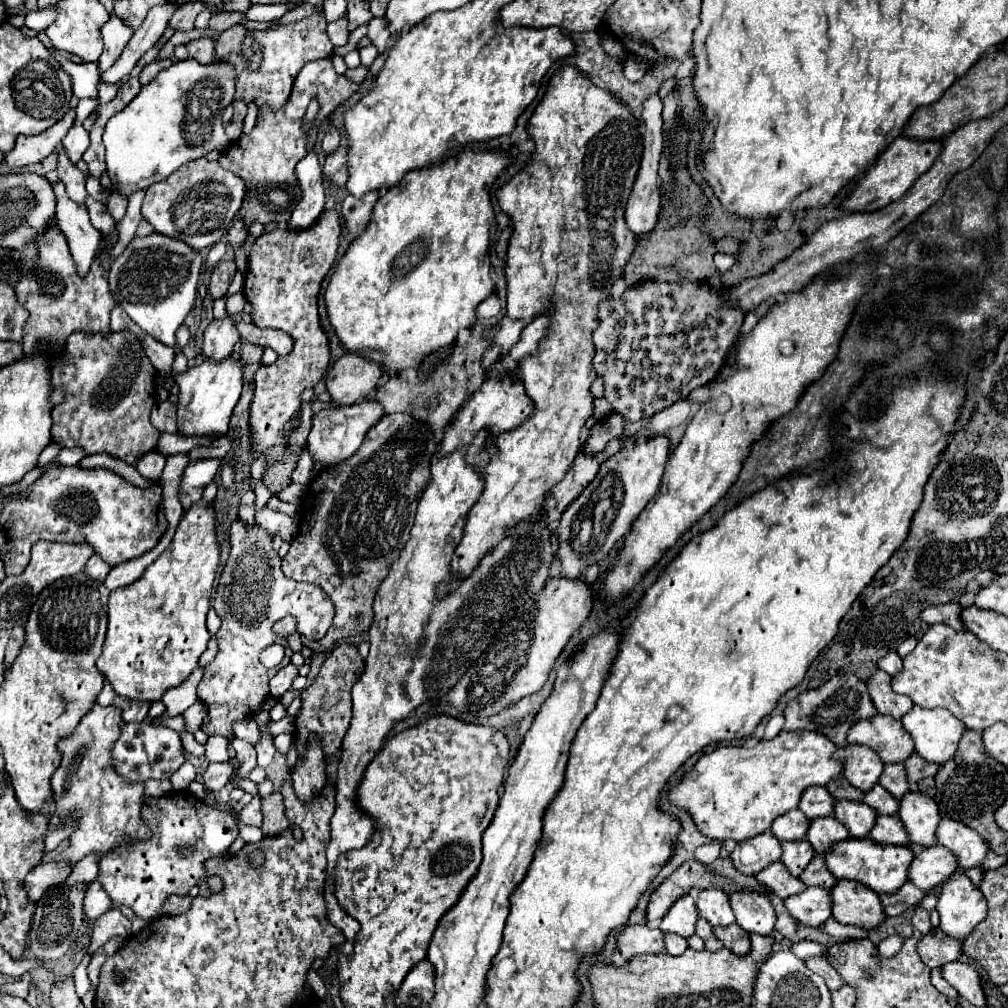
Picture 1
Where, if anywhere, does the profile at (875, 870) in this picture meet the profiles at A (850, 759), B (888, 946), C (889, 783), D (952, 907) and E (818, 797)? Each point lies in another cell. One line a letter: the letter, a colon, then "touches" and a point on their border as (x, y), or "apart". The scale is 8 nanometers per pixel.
A: apart
B: apart
C: apart
D: apart
E: apart

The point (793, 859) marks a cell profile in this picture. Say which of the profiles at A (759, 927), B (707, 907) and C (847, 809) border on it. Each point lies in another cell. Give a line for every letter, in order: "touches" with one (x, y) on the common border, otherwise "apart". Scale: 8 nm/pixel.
A: apart
B: apart
C: apart

